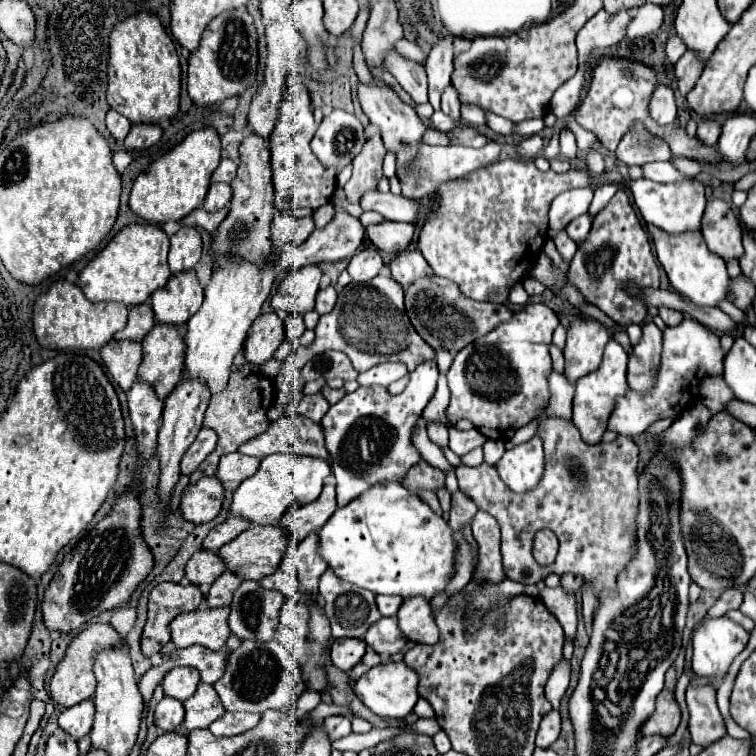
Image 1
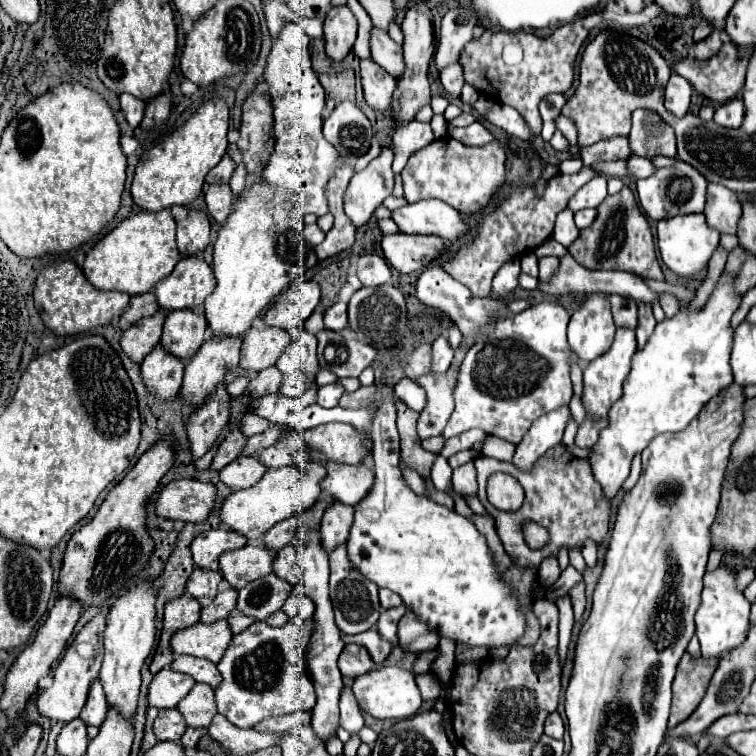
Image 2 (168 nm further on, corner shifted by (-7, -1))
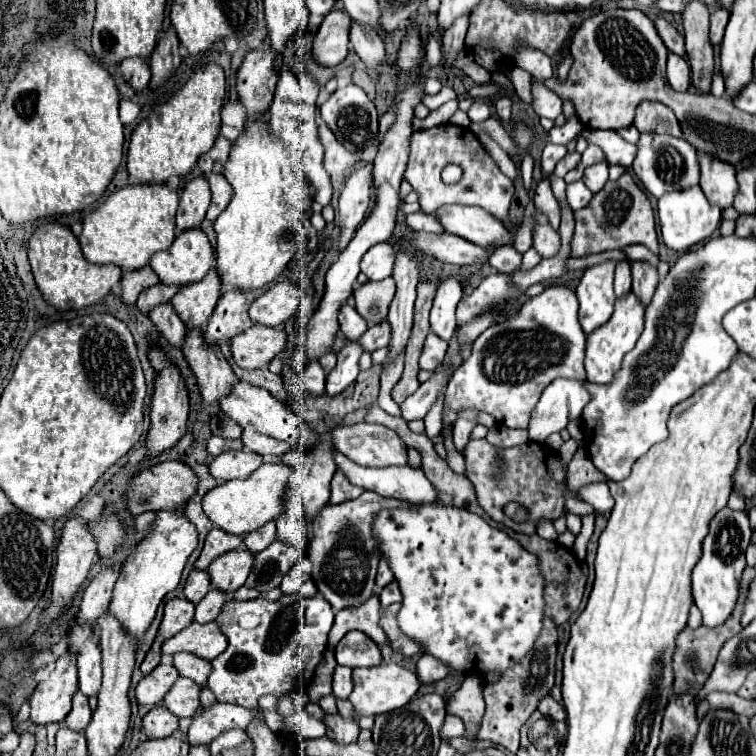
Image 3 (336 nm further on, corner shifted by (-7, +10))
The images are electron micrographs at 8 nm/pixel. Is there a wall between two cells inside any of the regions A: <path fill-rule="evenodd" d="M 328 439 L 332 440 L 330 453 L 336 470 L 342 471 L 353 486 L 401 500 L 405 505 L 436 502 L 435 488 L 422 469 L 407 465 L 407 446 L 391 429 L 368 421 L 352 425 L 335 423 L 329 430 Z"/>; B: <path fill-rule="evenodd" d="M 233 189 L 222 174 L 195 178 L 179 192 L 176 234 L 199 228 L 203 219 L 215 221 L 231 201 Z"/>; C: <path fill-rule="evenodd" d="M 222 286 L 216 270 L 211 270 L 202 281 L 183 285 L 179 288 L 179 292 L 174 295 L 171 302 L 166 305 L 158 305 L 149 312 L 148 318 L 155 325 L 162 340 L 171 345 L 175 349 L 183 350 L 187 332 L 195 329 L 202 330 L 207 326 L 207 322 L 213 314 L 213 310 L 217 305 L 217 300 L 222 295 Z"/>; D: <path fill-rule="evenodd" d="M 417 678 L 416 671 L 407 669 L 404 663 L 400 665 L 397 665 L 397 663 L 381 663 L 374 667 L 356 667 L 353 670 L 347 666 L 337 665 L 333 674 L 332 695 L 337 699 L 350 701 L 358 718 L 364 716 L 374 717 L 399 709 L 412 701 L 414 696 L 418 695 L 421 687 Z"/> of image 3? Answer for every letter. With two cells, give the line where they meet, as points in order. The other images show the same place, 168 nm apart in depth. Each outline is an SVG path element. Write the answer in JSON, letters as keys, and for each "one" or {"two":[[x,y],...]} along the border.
{"A":{"two":[[331,447],[340,450],[359,464],[382,467],[406,465]]},"B":{"two":[[207,177],[206,180],[211,193],[211,199],[205,213],[206,218]]},"C":{"two":[[171,302],[172,309],[187,331]]},"D":{"two":[[352,670],[353,685],[348,694],[348,699]]}}

